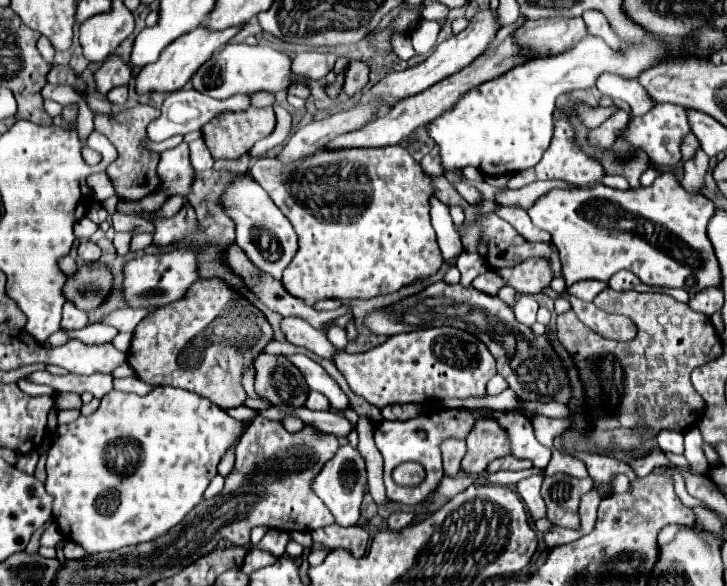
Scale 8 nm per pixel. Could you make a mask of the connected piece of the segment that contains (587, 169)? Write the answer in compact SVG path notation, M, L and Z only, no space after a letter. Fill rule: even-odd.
M557 108L553 112L555 134L553 134L551 146L547 148L547 152L543 154L541 162L535 168L529 168L529 170L523 170L523 172L513 174L509 178L509 182L507 182L507 188L523 188L529 182L535 182L535 180L551 180L551 178L555 178L555 180L567 180L567 182L579 184L579 186L591 186L591 184L597 184L605 176L603 166L599 164L599 160L587 156L583 152L583 148L579 146L579 142L575 138L575 128L573 128L571 118L573 118L573 114L569 112L569 108Z

